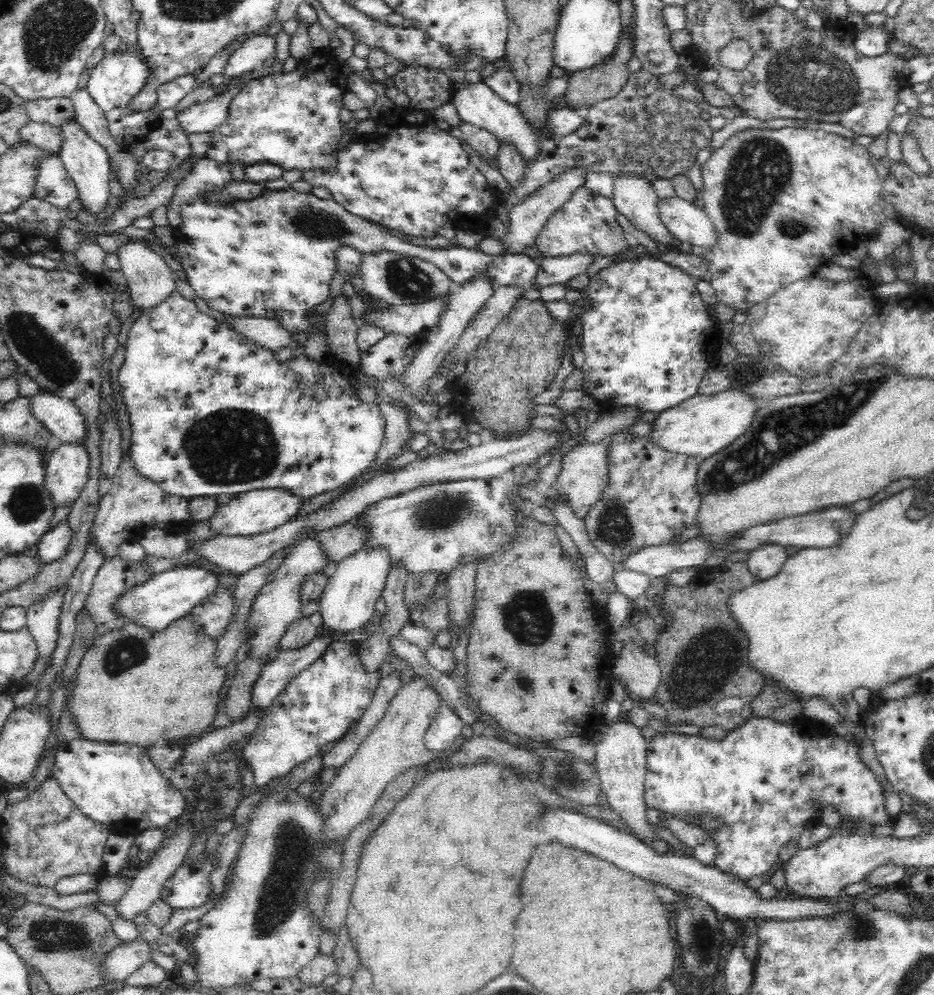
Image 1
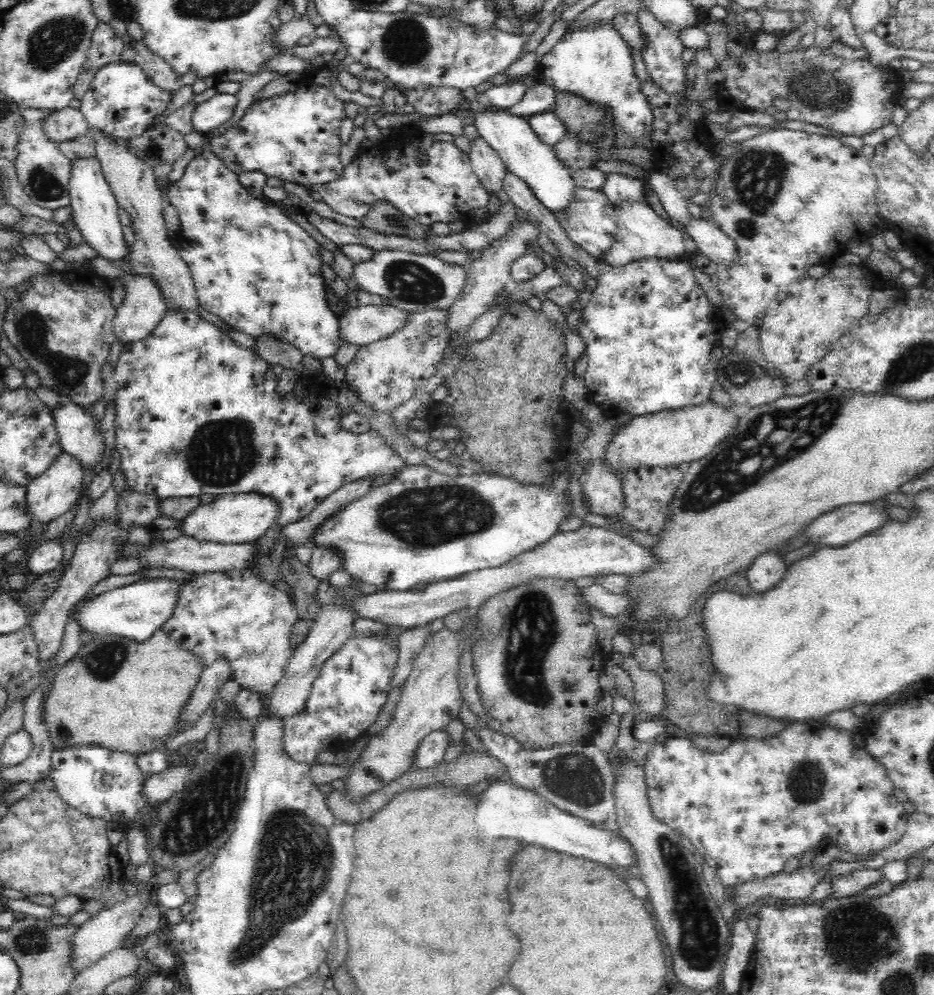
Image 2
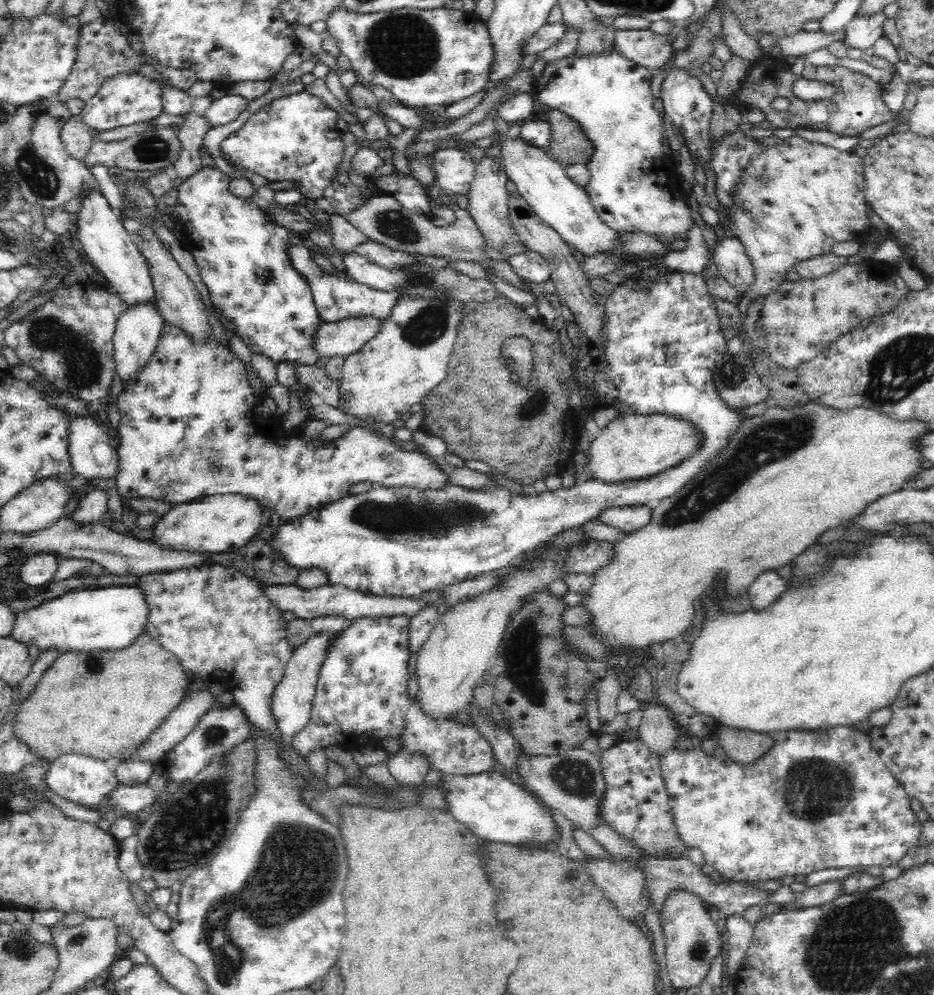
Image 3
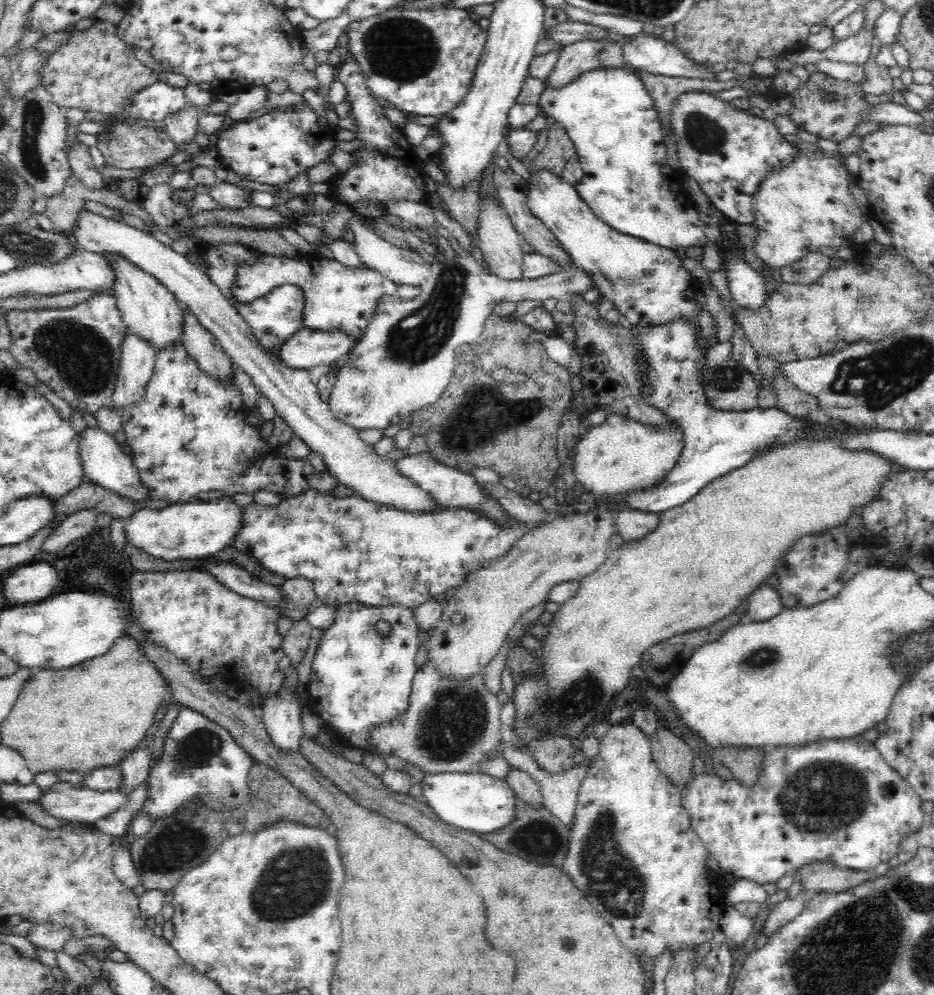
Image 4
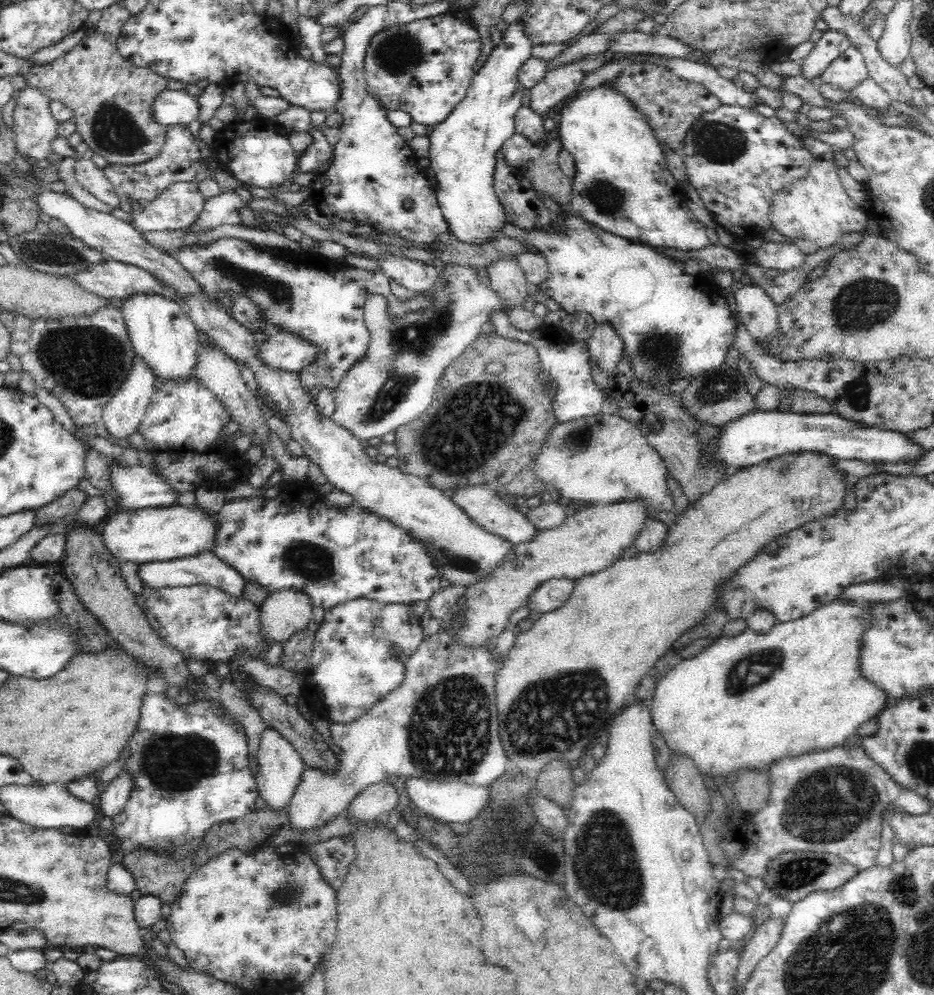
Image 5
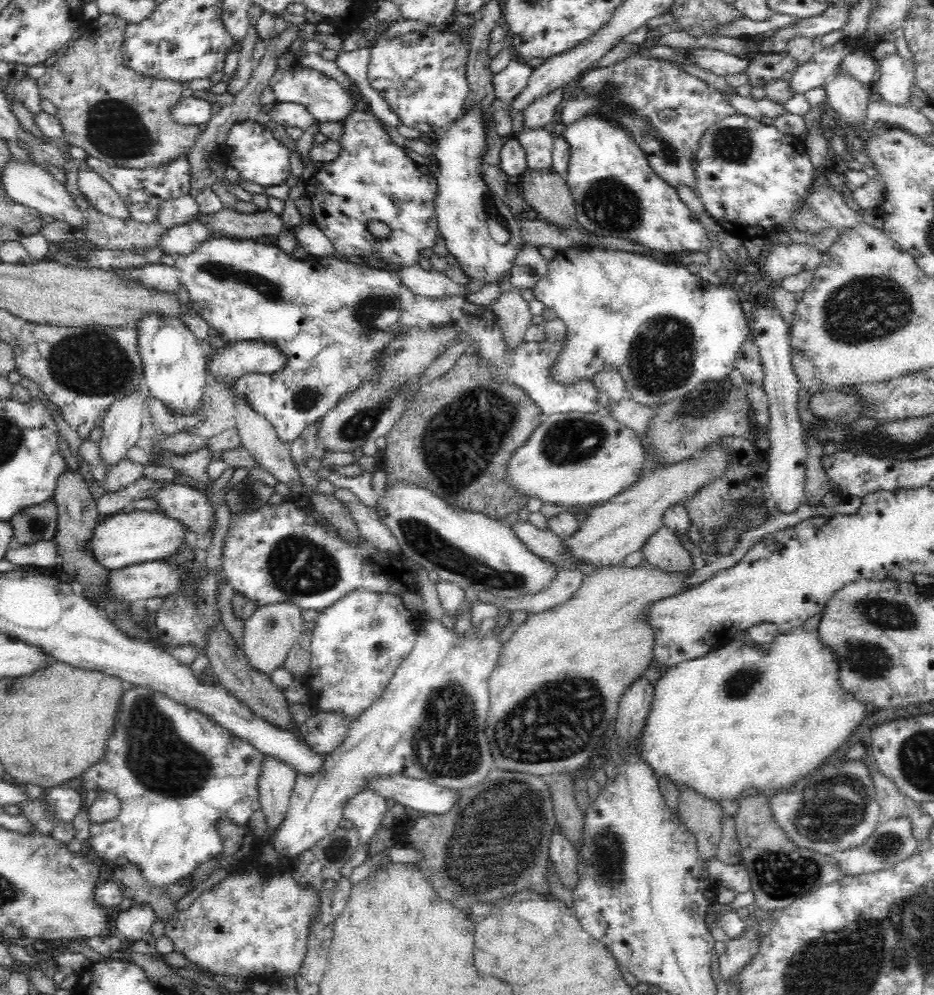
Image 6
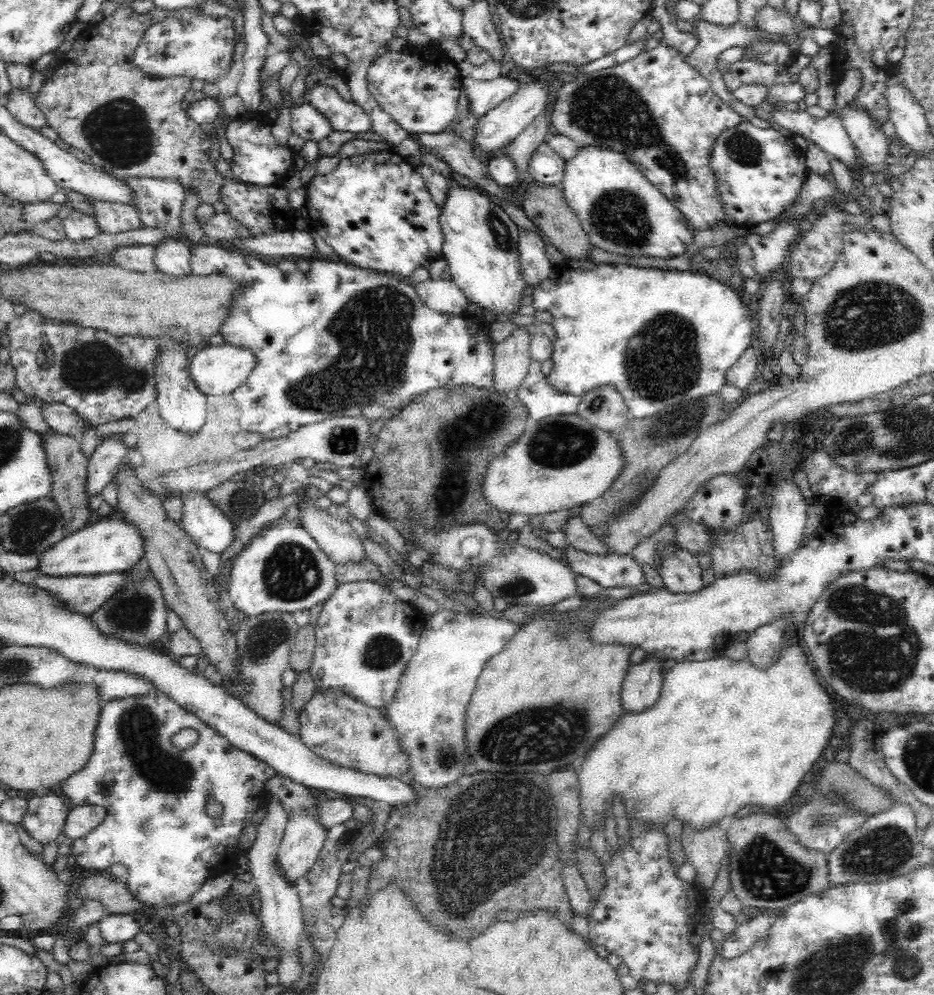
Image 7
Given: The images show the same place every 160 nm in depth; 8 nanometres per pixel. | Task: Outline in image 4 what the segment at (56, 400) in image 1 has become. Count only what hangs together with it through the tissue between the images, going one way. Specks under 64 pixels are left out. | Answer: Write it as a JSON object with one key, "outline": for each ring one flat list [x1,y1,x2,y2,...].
{"outline":[[89,428,79,433,78,456,83,470,83,476,106,489,114,491,125,498,135,500,135,502,147,502,145,488,141,485,137,472,132,466,130,457,122,451,120,445,116,443,114,435,100,430,100,428]]}

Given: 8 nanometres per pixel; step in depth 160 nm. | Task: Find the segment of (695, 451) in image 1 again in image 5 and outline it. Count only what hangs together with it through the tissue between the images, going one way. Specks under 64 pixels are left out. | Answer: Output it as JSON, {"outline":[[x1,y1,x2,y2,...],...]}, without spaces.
{"outline":[[597,414,572,422,558,422,550,432,549,440,542,446,538,456,538,477,550,485,550,489,558,490,560,497,578,500,584,504,610,505,625,501,639,502,646,508,670,512,674,502,668,484,668,465,664,457,648,444,642,431,618,414]]}

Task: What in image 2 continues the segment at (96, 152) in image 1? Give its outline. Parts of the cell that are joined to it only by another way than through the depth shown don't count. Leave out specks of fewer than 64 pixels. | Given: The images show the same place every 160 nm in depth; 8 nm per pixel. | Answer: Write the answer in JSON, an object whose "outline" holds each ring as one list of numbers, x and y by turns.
{"outline":[[97,155,71,160,69,195,72,208,70,218,73,219,83,239,100,254,100,257,112,261,122,260,131,253,124,239,123,225,119,220,118,201,104,176]]}

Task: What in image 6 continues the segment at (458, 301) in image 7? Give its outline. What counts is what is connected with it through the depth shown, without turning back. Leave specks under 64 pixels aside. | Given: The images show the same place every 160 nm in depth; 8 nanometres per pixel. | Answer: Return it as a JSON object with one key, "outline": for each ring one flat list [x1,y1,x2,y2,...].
{"outline":[[406,264,396,269,404,287,415,296,467,296,467,288,454,283,445,273,424,270,419,264]]}

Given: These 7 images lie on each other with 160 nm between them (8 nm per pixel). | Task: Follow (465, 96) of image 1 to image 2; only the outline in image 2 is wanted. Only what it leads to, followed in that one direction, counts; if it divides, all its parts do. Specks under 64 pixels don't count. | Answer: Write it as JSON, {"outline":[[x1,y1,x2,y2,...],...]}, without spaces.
{"outline":[[488,103,480,112,473,112,468,122,474,124,480,137,486,140,496,152,499,152,507,170,530,185,534,196,544,206,557,211,571,201,575,187,571,173,558,162,551,145,540,140,527,117,516,116,509,109,498,108]]}

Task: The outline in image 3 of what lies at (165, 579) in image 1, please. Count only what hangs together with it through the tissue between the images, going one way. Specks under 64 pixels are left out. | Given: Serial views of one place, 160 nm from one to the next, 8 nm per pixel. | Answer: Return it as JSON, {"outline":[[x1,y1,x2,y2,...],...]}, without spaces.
{"outline":[[110,586,82,588,69,591,64,595,50,599,32,609,16,614,16,626,10,632,14,639,21,640,26,646,36,646,39,651,46,647,58,647,60,652,91,651,128,648,146,630,150,618,150,603,144,589,135,586]]}

